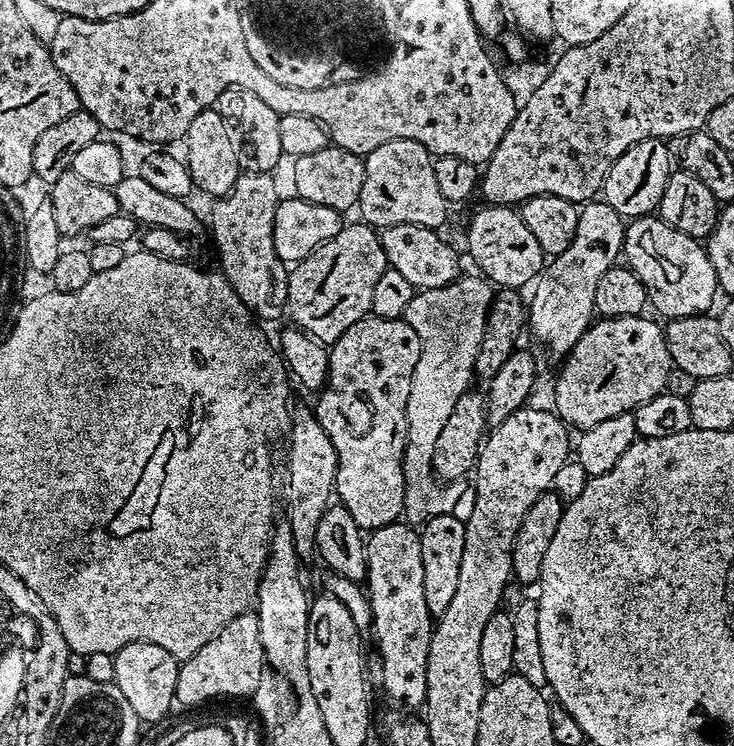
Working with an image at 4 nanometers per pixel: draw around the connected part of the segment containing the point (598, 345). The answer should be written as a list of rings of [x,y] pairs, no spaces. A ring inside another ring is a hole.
[[[641,314],[613,320],[597,319],[563,357],[564,365],[556,376],[554,411],[565,424],[576,430],[583,430],[598,422],[606,422],[606,418],[614,418],[614,414],[632,412],[642,402],[665,391],[668,372],[674,365],[666,346],[663,327],[646,317],[647,315]]]

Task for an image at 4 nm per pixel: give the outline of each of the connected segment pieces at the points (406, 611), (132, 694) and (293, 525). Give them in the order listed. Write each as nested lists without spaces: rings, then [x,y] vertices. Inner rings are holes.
[[[407,522],[387,524],[367,537],[366,547],[366,593],[373,612],[371,635],[380,651],[380,684],[397,705],[409,704],[409,709],[416,710],[426,698],[426,666],[434,627],[434,618],[426,610],[420,533]]]
[[[130,642],[114,654],[114,683],[145,725],[158,723],[174,708],[180,666],[181,661],[176,660],[170,650],[154,646],[154,642]]]
[[[293,407],[290,412],[290,423],[286,429],[288,440],[288,481],[284,484],[284,516],[294,538],[296,553],[301,561],[307,562],[317,555],[316,534],[318,518],[333,503],[338,470],[338,454],[330,434],[322,430],[315,411],[311,407]]]

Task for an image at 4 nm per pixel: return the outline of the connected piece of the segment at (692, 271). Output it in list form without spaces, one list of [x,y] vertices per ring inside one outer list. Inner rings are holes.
[[[659,215],[635,217],[625,227],[622,256],[642,282],[649,305],[656,307],[668,320],[703,316],[712,303],[717,303],[718,285],[707,247],[697,237],[682,234],[682,230],[670,226]]]

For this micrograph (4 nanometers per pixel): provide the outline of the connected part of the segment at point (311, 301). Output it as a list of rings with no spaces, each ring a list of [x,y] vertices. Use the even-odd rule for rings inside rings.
[[[363,222],[345,223],[344,229],[330,242],[322,242],[314,254],[291,265],[288,273],[287,315],[301,332],[308,333],[325,346],[330,346],[354,322],[372,311],[374,285],[388,269],[377,229]]]

